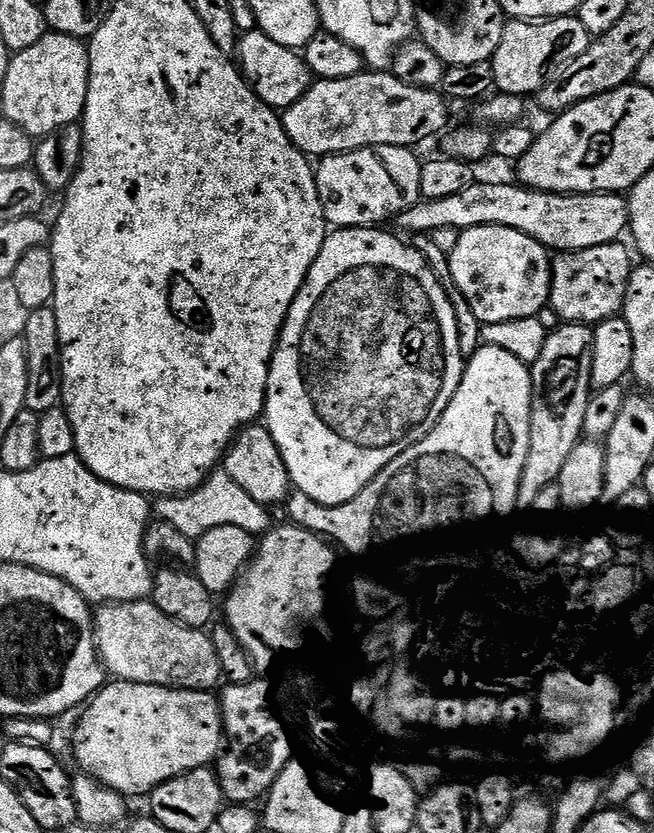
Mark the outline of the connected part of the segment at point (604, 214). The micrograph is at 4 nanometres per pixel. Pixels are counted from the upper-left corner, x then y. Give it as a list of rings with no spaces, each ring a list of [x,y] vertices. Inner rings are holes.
[[[517,187],[514,226],[553,253],[577,252],[603,244],[615,244],[629,227],[628,201],[615,192],[538,192],[535,188]]]

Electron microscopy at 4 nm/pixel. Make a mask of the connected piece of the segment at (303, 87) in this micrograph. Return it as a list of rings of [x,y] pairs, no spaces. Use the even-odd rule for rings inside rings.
[[[262,31],[246,32],[238,40],[238,67],[245,80],[252,85],[262,102],[283,110],[303,98],[314,83],[308,64],[297,49],[278,46],[274,38]]]

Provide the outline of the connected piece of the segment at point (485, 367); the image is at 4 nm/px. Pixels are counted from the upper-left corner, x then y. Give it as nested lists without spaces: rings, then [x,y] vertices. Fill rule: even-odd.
[[[481,343],[480,349],[467,357],[464,376],[446,410],[416,442],[409,443],[411,451],[438,447],[443,451],[458,451],[468,460],[480,460],[489,468],[491,480],[525,479],[524,467],[530,464],[532,454],[532,374],[529,365],[497,345]]]

